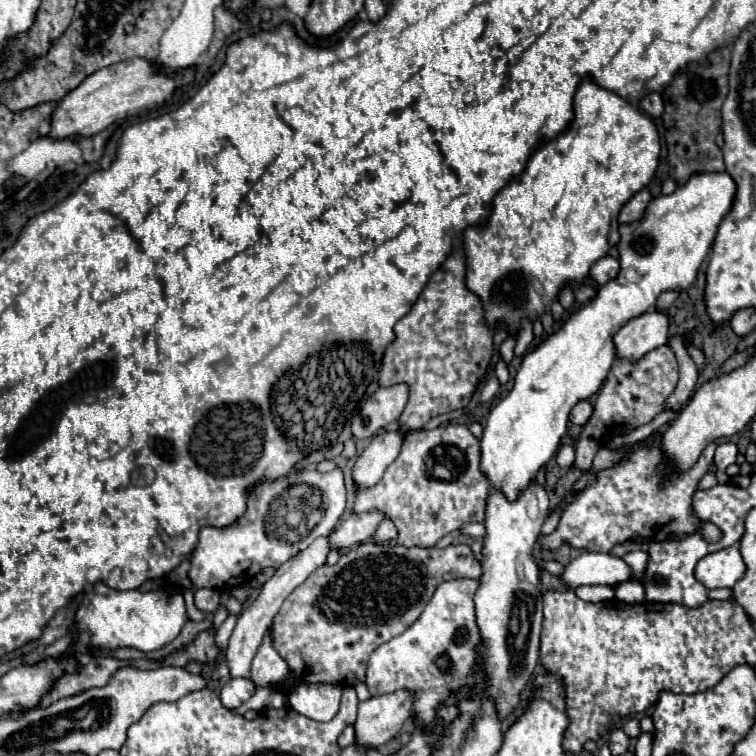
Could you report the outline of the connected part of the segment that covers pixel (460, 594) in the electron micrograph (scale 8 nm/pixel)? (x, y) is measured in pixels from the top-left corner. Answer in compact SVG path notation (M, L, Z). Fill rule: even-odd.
M459 578L441 582L425 606L423 614L401 634L381 644L369 658L367 686L371 694L387 694L399 688L415 692L417 700L413 706L417 724L431 724L435 708L443 702L451 690L465 684L481 684L479 678L471 676L471 668L477 662L475 644L479 644L479 628L475 624L473 596L479 580Z

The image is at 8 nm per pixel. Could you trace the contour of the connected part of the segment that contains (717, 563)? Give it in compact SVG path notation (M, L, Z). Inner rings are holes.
M737 544L703 556L695 566L695 578L705 588L731 588L743 574L745 564Z

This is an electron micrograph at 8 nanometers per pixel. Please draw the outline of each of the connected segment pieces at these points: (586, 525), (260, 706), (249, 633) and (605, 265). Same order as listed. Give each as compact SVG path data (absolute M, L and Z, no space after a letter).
M711 442L689 472L683 472L677 480L667 482L663 486L659 486L659 478L661 478L659 446L635 448L629 460L619 462L613 468L601 470L597 474L597 484L585 488L577 496L577 500L565 508L559 526L551 534L539 538L543 550L553 552L563 544L569 544L579 550L607 554L615 544L637 536L655 542L655 540L667 540L671 536L693 532L697 528L697 520L691 516L691 498L693 492L697 490L701 476L709 470L713 462L715 448L717 444Z
M261 688L257 690L251 700L247 700L243 706L239 706L237 710L233 712L239 712L239 714L245 714L249 708L261 712L261 710L269 710L269 708L283 708L287 704L287 698L283 692L275 692L273 688Z
M323 536L323 538L315 538L315 542L311 542L311 546L303 552L299 552L295 558L291 558L289 562L285 562L283 566L279 566L273 574L271 580L267 580L261 588L261 592L255 596L255 600L251 600L249 604L245 604L245 610L241 612L239 620L237 620L237 626L229 638L229 646L227 646L227 652L225 652L225 658L227 658L227 664L229 664L229 672L231 672L231 678L251 678L251 662L263 642L263 636L267 634L269 626L271 626L271 620L273 616L279 612L283 600L299 586L307 580L307 576L325 564L327 560L327 554L331 552L331 542L327 542L329 536Z
M603 256L599 262L593 264L593 268L589 270L589 276L591 276L595 282L605 284L607 280L615 278L617 272L619 272L619 262L617 262L615 258L611 258L611 256Z

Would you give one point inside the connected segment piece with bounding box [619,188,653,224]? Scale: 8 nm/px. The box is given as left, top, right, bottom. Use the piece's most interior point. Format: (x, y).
(633, 210)

